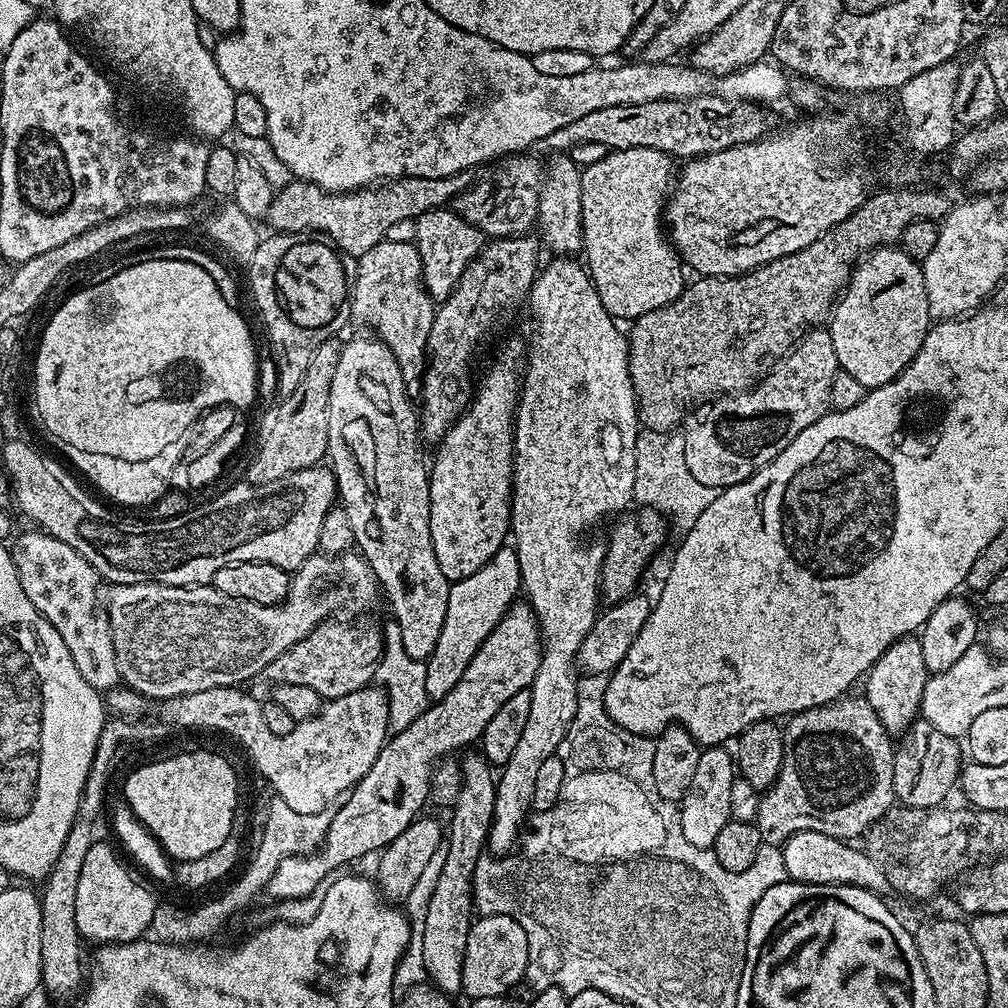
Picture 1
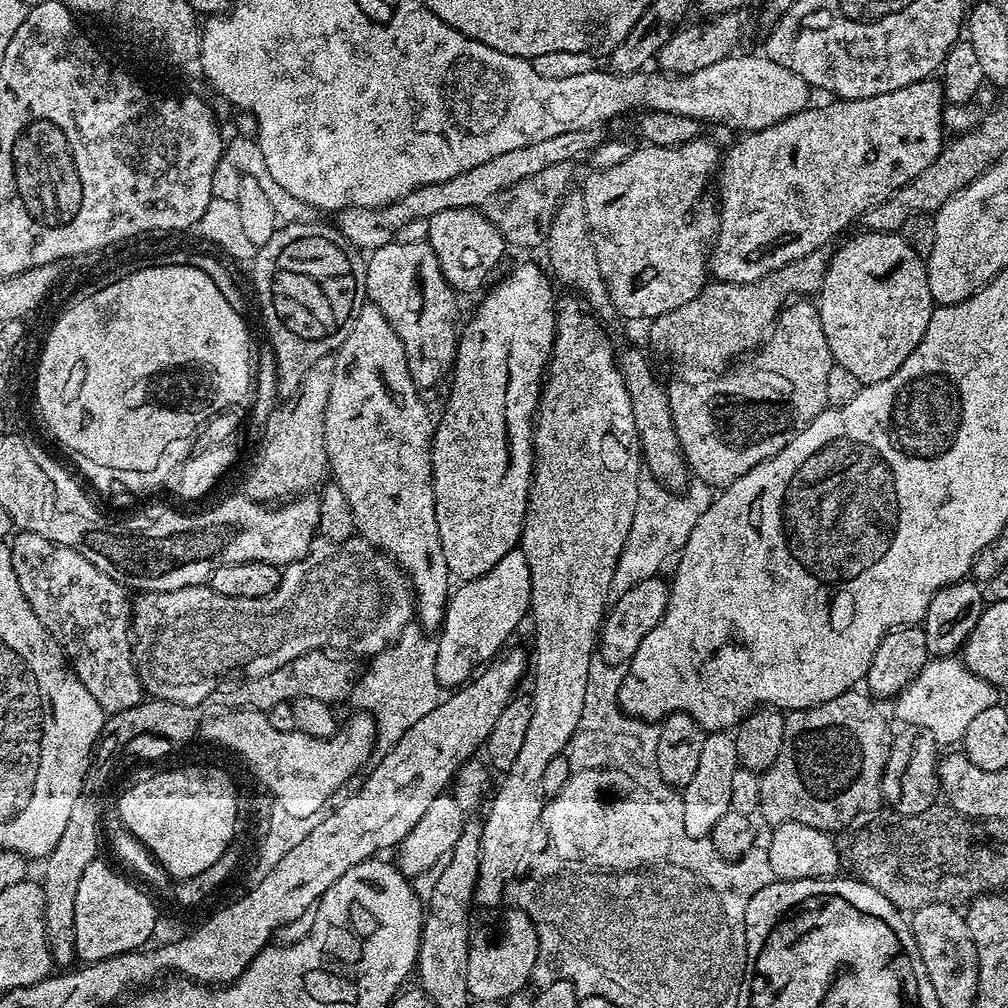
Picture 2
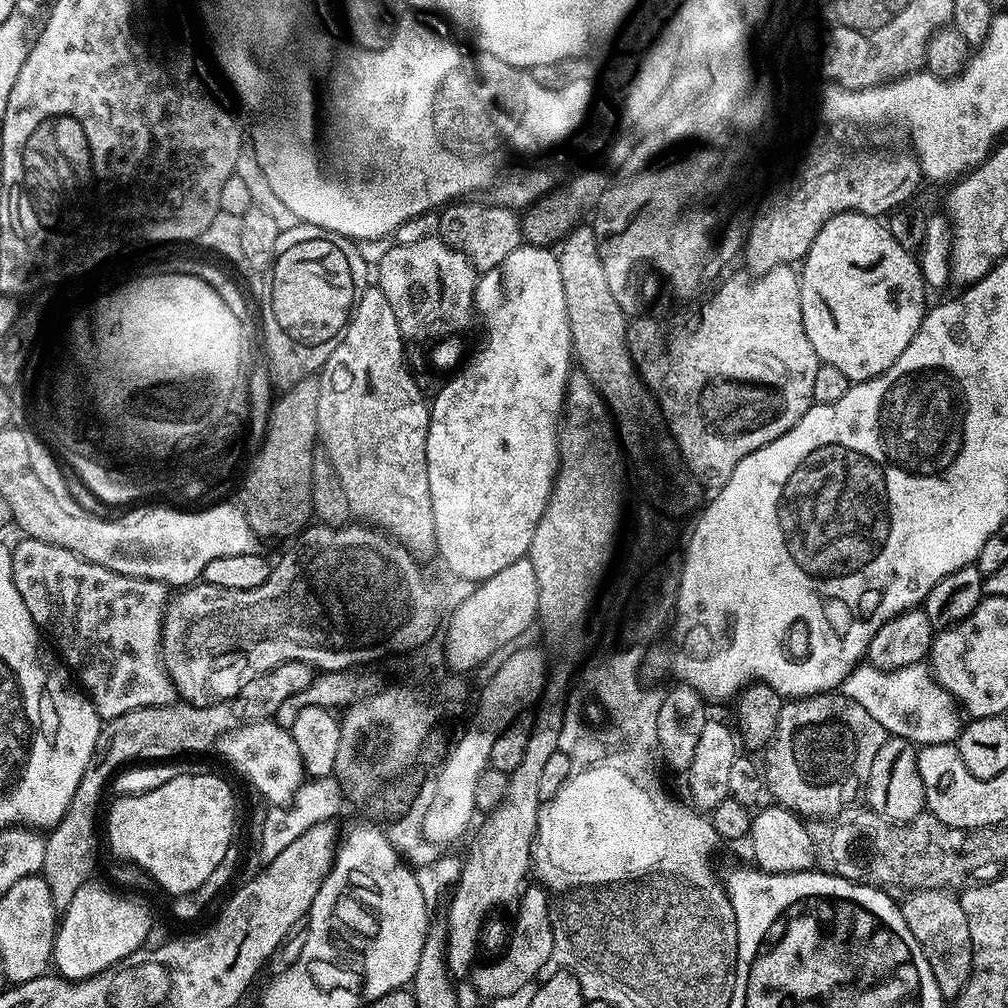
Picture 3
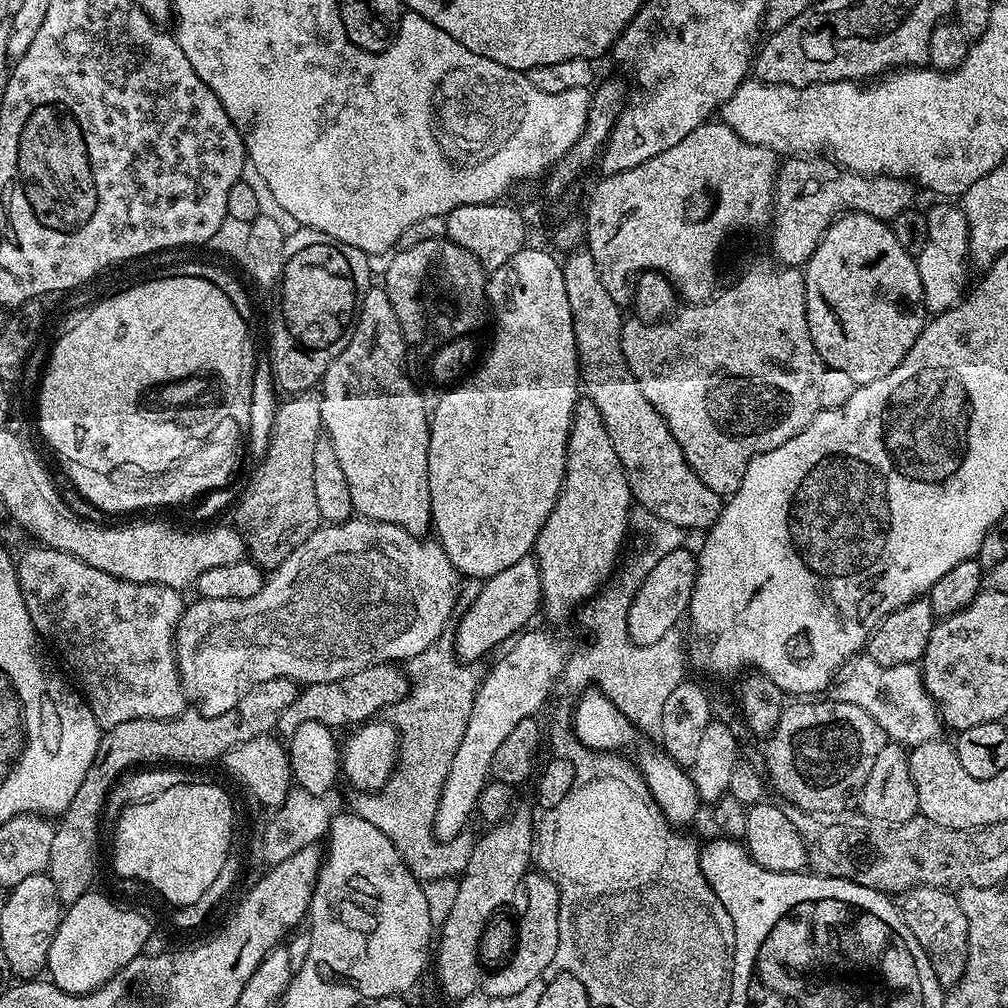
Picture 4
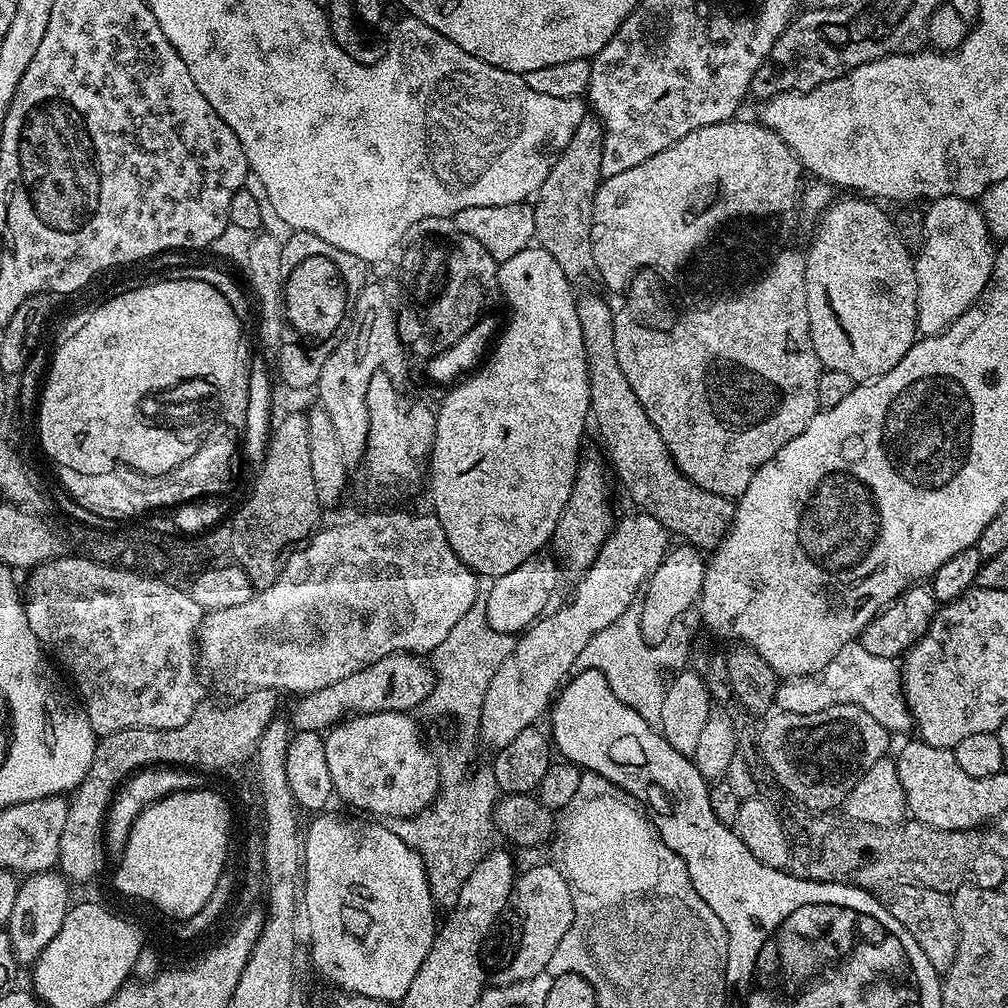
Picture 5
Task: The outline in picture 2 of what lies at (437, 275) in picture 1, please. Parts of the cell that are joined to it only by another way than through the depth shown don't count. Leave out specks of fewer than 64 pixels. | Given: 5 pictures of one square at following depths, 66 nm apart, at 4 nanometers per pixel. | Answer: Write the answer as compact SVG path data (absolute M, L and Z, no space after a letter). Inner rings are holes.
M475 208L442 210L442 214L434 214L427 222L428 245L438 258L446 282L457 293L474 291L504 256L504 235L489 222L483 211Z

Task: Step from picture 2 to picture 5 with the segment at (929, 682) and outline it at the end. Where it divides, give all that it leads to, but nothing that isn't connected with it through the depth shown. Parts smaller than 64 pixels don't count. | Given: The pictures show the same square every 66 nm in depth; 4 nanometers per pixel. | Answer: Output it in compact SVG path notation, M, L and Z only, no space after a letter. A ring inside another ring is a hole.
M853 642L842 646L830 662L822 670L818 670L809 676L794 676L785 679L777 687L775 707L782 712L793 712L794 714L818 714L818 710L826 710L835 704L857 704L870 718L878 721L883 728L887 728L889 733L913 731L914 719L912 710L908 707L908 702L904 697L904 686L902 683L902 668L895 659L887 660L878 654L870 654L859 642Z

